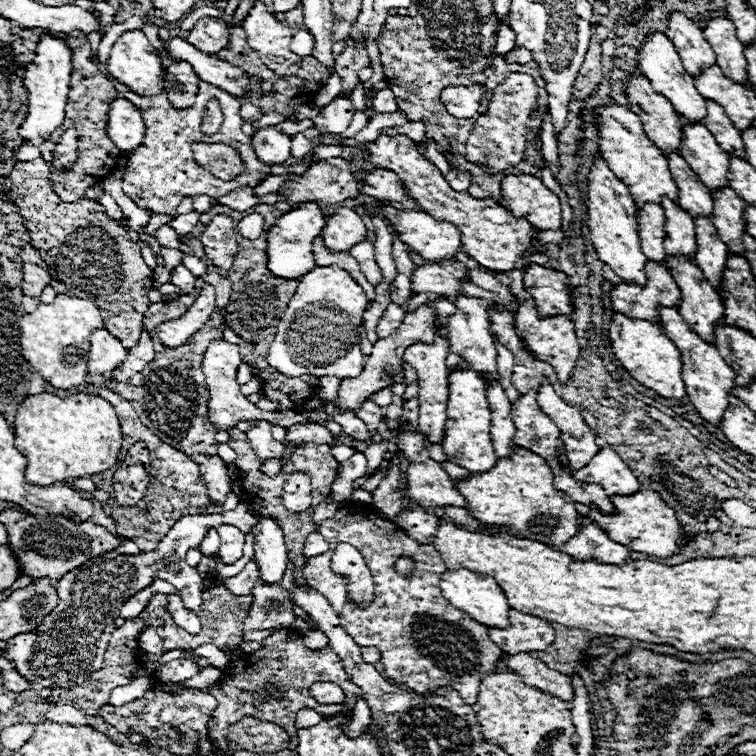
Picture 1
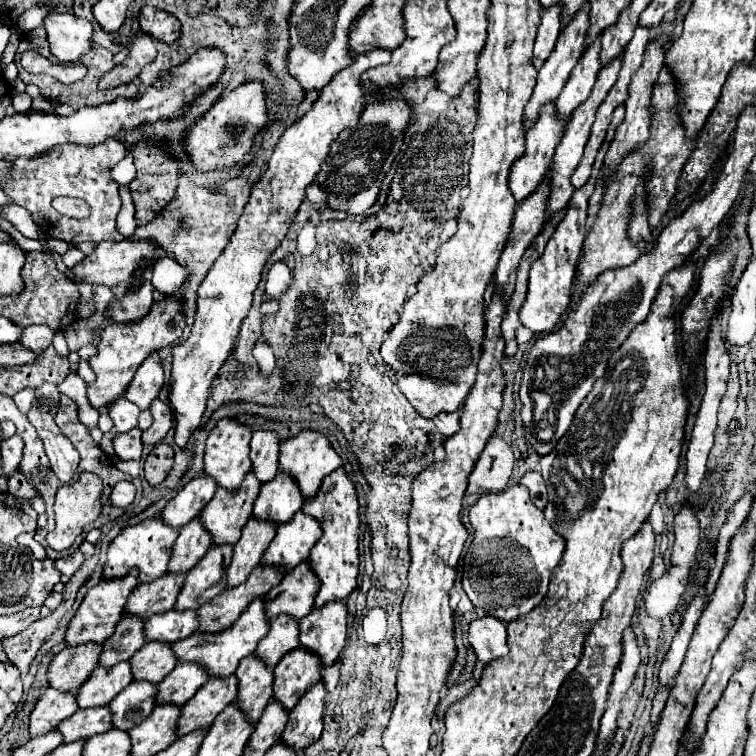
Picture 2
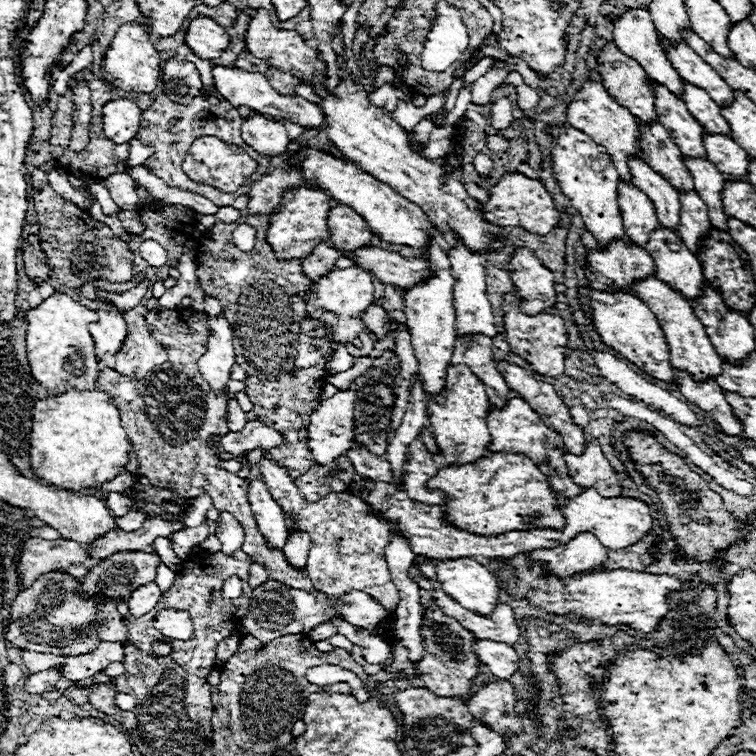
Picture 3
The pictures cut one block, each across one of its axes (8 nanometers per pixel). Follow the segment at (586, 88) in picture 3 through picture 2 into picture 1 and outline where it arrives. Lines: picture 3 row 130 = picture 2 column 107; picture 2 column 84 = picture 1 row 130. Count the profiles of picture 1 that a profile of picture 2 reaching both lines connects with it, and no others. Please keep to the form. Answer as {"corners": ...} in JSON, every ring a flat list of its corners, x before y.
{"corners":[[620,104,596,106,594,118,598,126,598,150,612,168,612,172,616,172,616,176,620,176,624,184,628,184,628,190,632,192,636,206,642,206,646,202,660,204,660,196,672,196,672,200,678,202,676,184,668,172,668,160,662,156,660,148,656,148,656,144,644,134,640,118]]}

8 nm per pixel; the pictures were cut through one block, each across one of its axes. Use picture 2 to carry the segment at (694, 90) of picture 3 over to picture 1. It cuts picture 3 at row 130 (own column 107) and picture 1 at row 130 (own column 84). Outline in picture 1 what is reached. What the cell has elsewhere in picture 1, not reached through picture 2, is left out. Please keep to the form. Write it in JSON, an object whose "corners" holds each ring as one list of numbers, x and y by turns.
{"corners":[[706,100,706,110,708,110,708,114,704,118,704,126,716,136,716,142,726,152,732,152,732,154,738,154,738,156,746,156,740,130,734,128,734,124,726,116,724,108,720,104,716,104,714,100]]}

